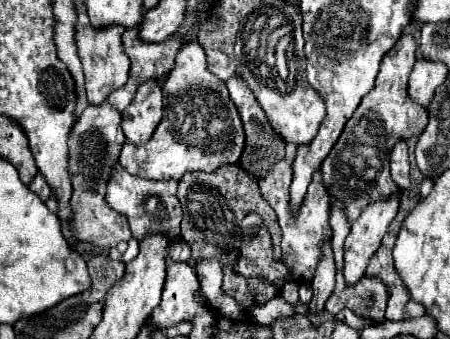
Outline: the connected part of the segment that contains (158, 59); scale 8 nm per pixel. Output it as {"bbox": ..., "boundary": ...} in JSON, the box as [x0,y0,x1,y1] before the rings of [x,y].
{"bbox":[108,16,195,112],"boundary":[[[195,16],[185,18],[185,24],[179,28],[177,38],[165,40],[163,44],[143,44],[137,36],[137,30],[127,28],[123,32],[123,46],[125,46],[125,54],[131,60],[129,80],[127,80],[124,90],[117,90],[109,95],[108,101],[111,106],[122,112],[132,102],[133,94],[135,94],[137,86],[141,84],[141,80],[161,78],[163,74],[167,74],[173,68],[175,54],[181,46],[179,36],[183,36],[193,24],[195,24]]]}

